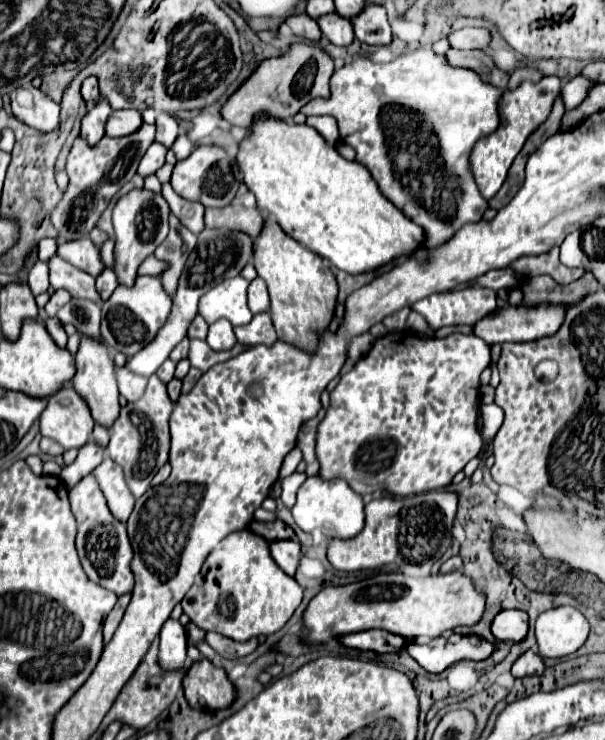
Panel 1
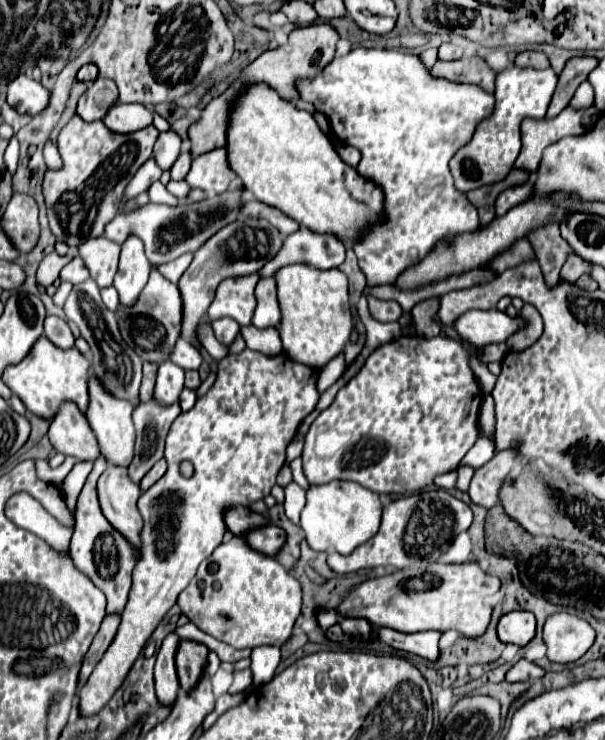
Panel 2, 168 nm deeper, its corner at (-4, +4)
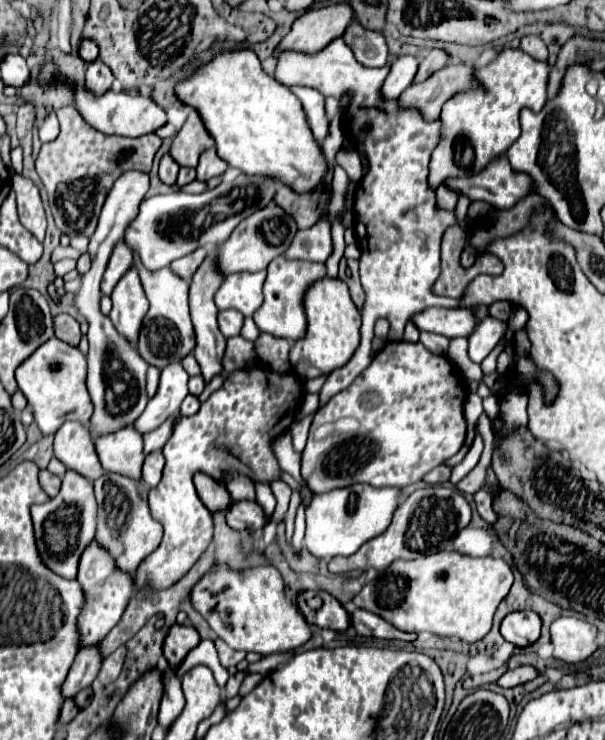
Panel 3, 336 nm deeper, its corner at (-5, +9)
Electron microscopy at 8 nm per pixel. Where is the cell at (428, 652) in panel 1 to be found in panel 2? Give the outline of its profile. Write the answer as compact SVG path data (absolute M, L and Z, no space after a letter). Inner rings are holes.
M376 627L374 633L378 635L378 639L394 649L402 649L414 655L420 655L424 659L438 659L438 639L440 633L438 631L422 631L422 633L400 633L400 631L392 631L388 627Z

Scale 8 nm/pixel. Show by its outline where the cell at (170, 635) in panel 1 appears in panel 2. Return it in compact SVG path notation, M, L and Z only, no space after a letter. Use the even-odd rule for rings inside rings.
M170 633L160 651L158 651L158 659L156 659L156 667L154 667L154 683L156 683L156 697L160 701L160 705L164 707L172 707L176 701L176 693L180 689L178 685L178 675L176 675L176 665L174 665L174 655L176 655L176 647L178 647L178 635Z

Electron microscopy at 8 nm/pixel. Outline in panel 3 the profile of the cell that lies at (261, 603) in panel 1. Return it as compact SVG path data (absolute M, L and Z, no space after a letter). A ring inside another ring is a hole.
M215 564L193 584L189 596L193 608L233 650L269 656L293 650L311 638L311 626L299 614L297 606L287 602L285 582L275 566L233 570L227 564Z

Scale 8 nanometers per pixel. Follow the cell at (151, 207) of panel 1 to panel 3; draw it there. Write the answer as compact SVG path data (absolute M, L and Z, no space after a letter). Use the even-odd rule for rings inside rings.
M131 266L129 274L125 274L125 278L121 278L121 282L115 286L111 300L113 300L113 310L109 318L129 342L135 342L137 332L141 328L141 320L149 310L149 302L145 298L143 284L135 266Z

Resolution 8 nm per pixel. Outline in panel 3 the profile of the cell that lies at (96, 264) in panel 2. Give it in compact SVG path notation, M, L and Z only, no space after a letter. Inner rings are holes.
M121 240L117 242L117 246L113 248L113 254L109 258L109 264L107 264L107 270L103 274L103 282L101 282L101 292L103 294L111 294L111 290L115 288L115 284L119 282L119 278L131 268L133 264L133 252L131 248Z

